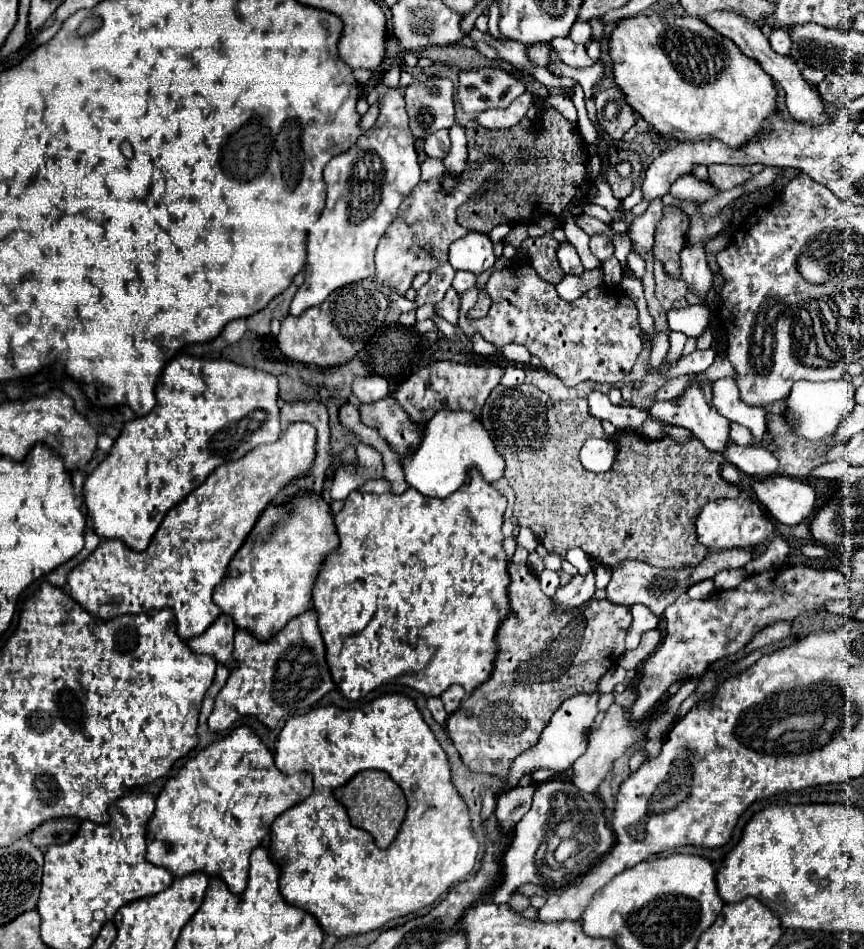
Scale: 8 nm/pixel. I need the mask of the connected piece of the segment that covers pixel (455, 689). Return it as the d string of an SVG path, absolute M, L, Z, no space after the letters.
M452 685L448 691L444 691L444 693L440 695L440 699L444 701L444 707L446 707L446 711L448 711L448 715L454 713L454 711L460 707L464 695L466 695L466 691L464 691L462 685Z

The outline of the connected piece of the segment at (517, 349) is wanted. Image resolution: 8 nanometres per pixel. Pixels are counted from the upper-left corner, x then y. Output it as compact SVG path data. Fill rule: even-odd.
M508 343L502 347L502 355L510 361L516 361L516 363L528 363L530 361L530 353L526 351L524 345L518 345L518 343Z

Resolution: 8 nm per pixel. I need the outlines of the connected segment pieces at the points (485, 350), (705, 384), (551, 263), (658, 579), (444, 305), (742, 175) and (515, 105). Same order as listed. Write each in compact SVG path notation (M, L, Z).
M480 333L472 335L472 343L474 343L474 353L478 353L478 355L494 355L496 353L496 347L492 343L484 341Z
M694 375L684 393L678 395L678 399L672 403L672 401L660 401L660 403L654 403L650 407L650 421L646 421L646 425L642 429L638 429L638 433L646 439L660 439L664 437L664 429L662 425L670 423L670 425L680 425L680 427L686 427L690 429L704 445L706 449L710 451L724 451L726 443L728 443L728 431L730 431L730 421L726 417L722 417L714 403L712 403L712 381L708 379L698 379L698 375Z
M550 229L542 237L530 237L522 241L522 247L528 249L532 267L542 279L550 283L560 283L566 277L556 265L556 245L560 243L554 239L554 229Z
M624 561L618 569L614 569L612 579L606 587L608 601L626 607L640 603L646 605L656 617L660 617L664 609L672 605L684 591L686 591L686 569L658 569L640 561Z
M448 289L448 293L444 295L444 299L440 303L436 303L438 307L438 315L442 319L446 319L448 323L456 325L458 323L458 313L460 313L460 295L454 289Z
M708 165L708 177L720 191L726 191L746 183L754 173L762 169L764 169L762 165L754 165L754 171L752 167L740 167L740 165Z
M530 93L520 95L518 99L512 101L512 105L508 105L508 109L490 109L484 111L476 117L478 125L486 127L486 129L508 129L514 127L522 121L522 117L526 115L530 103L534 101L534 97Z

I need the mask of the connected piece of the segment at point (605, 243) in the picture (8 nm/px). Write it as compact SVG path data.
M594 235L590 239L590 251L600 259L600 263L604 263L606 259L610 259L614 255L614 245L608 237L604 235Z

